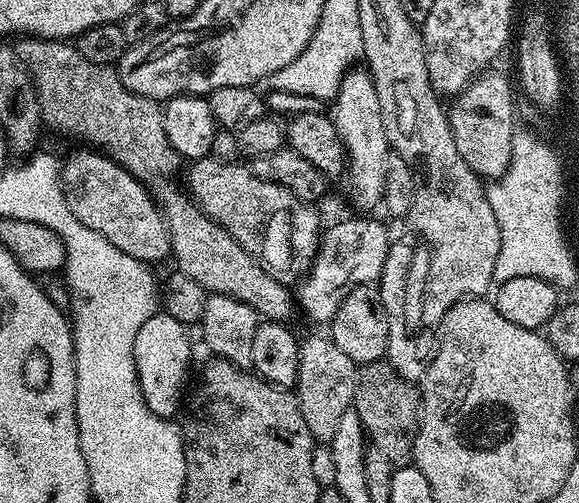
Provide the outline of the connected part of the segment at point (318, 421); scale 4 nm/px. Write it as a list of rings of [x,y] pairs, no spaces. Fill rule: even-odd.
[[[327,334],[300,339],[294,394],[302,409],[302,421],[306,421],[306,429],[310,429],[317,444],[331,444],[342,413],[346,413],[353,406],[357,374],[358,364],[346,357],[346,353],[342,353],[342,349],[338,349],[338,345],[334,345],[334,341]]]

